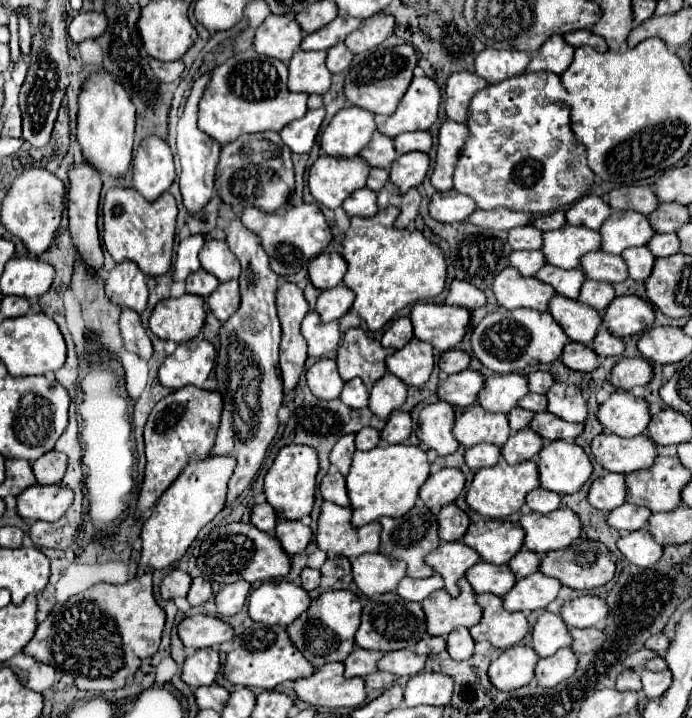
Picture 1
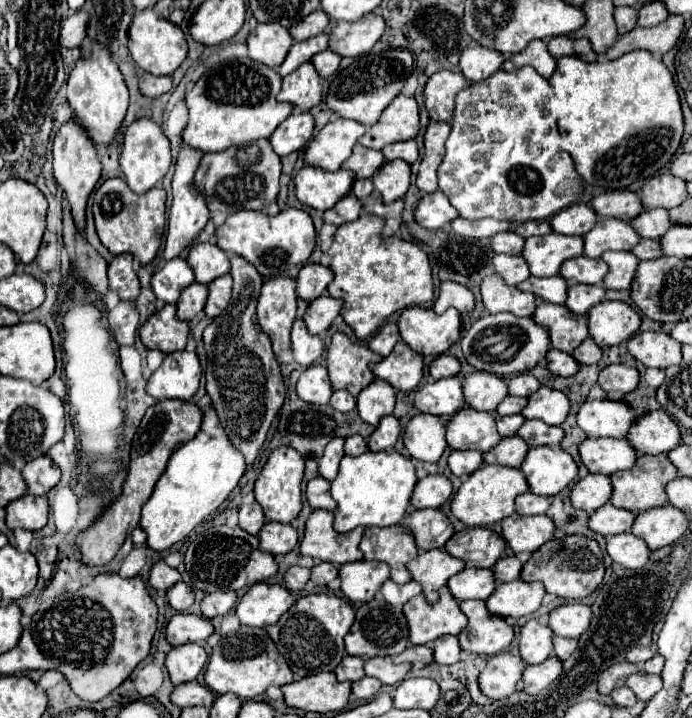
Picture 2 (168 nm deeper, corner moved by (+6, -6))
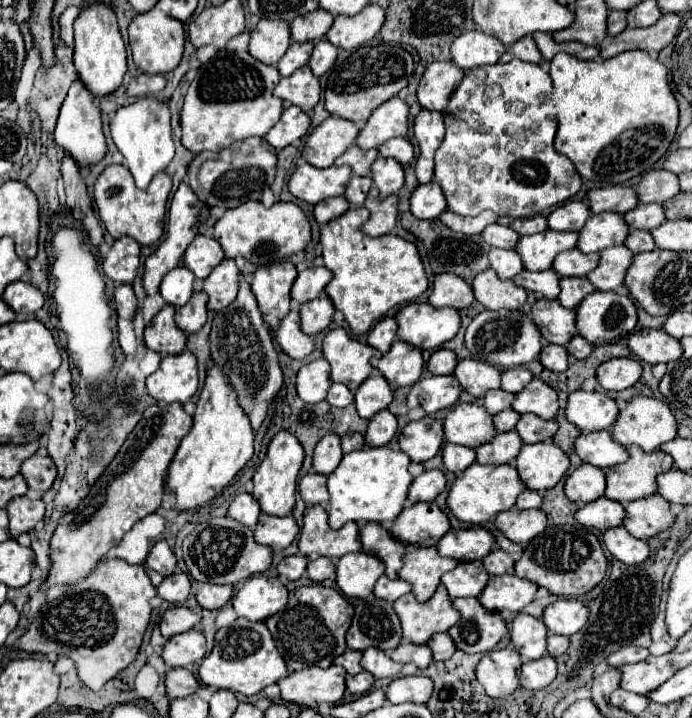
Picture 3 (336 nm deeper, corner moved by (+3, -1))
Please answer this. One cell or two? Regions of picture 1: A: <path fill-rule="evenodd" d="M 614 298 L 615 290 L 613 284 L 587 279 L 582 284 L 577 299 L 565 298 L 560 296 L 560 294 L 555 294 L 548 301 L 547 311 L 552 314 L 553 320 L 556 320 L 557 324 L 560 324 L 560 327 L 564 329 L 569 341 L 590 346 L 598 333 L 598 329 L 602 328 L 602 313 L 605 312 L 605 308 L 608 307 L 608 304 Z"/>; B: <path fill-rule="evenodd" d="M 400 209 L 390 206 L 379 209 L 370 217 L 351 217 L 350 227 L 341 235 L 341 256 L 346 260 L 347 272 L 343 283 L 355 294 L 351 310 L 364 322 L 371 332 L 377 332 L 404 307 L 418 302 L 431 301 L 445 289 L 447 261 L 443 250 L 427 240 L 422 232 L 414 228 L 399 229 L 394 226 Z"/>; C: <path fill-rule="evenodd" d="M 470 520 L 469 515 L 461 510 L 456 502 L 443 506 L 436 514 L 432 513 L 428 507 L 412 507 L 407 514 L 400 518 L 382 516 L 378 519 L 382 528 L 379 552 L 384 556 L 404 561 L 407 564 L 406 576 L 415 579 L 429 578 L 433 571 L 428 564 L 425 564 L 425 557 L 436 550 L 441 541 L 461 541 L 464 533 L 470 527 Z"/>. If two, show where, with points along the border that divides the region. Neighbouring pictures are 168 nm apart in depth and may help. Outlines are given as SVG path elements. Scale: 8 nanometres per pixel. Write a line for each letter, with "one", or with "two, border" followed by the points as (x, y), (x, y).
A: two, border (577, 298), (580, 302), (592, 307), (600, 315)
B: one
C: two, border (436, 514), (437, 535), (440, 541)

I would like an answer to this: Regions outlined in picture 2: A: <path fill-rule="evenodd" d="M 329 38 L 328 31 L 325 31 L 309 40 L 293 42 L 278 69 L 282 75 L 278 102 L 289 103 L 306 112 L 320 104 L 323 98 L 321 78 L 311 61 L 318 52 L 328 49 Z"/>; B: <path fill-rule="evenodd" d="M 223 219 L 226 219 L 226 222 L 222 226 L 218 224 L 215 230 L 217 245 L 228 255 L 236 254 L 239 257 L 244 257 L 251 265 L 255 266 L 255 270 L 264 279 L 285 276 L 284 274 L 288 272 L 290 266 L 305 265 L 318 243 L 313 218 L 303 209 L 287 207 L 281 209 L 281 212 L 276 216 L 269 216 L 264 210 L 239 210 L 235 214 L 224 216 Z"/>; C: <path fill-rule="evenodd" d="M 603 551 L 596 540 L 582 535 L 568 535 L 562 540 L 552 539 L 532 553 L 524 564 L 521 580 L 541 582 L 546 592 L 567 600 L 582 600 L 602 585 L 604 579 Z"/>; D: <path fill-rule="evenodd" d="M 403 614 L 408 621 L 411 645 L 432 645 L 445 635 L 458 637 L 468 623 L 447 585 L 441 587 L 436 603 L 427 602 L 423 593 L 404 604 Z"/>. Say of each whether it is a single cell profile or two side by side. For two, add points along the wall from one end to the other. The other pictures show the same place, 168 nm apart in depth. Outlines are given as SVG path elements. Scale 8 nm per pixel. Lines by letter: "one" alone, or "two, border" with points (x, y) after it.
A: two, border (310, 61), (304, 61), (296, 69), (282, 77)
B: one
C: one
D: one

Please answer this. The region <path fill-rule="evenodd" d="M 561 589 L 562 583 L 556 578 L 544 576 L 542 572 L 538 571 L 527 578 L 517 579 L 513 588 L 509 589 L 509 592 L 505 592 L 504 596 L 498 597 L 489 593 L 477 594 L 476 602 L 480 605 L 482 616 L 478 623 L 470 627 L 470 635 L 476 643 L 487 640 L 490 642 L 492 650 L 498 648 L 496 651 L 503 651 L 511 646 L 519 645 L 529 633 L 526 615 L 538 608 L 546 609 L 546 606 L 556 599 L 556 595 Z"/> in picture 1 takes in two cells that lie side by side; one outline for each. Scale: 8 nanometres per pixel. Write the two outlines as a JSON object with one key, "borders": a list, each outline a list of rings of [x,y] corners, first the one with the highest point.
{"borders":[[[[538,571],[527,578],[517,579],[513,588],[501,596],[502,605],[508,611],[528,614],[538,608],[546,609],[561,589],[562,583],[556,578],[544,576]]],[[[477,594],[476,602],[481,608],[481,620],[470,627],[475,642],[490,642],[492,650],[503,651],[519,645],[528,632],[525,613],[508,611],[502,605],[502,597],[494,594]]]]}

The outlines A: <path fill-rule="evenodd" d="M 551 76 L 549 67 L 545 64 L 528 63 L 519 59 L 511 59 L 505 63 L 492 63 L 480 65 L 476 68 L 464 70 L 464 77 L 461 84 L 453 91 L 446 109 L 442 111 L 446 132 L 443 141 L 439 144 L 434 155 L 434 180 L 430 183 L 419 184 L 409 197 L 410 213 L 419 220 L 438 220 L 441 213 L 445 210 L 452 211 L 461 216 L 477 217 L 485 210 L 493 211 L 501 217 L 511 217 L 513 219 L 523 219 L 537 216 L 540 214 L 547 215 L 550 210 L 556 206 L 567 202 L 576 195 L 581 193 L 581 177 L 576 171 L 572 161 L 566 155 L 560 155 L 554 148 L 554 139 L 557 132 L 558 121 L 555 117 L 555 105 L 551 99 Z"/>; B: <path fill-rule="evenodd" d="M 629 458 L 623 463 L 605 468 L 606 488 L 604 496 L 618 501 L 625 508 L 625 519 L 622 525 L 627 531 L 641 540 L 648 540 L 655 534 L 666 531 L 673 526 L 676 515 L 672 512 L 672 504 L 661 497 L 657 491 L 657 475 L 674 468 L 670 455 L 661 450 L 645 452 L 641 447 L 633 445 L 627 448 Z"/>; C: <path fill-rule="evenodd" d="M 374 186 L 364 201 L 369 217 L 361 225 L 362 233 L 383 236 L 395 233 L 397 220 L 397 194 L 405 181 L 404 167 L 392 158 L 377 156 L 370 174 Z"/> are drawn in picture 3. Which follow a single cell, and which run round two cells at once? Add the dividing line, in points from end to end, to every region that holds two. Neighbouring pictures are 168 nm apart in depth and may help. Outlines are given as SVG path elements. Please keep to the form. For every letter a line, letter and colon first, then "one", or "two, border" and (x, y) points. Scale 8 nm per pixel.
A: two, border (434, 180), (444, 194), (447, 209)
B: two, border (657, 494), (642, 496), (629, 501), (624, 506)
C: two, border (374, 185), (377, 195), (381, 199), (390, 194), (395, 194)

